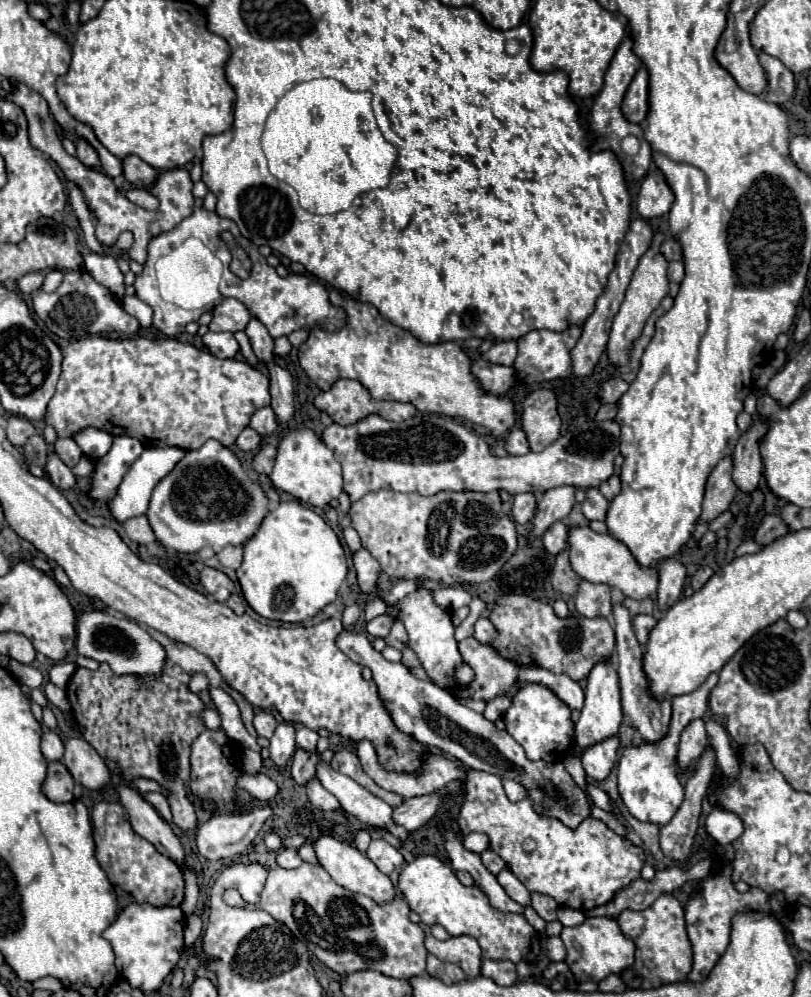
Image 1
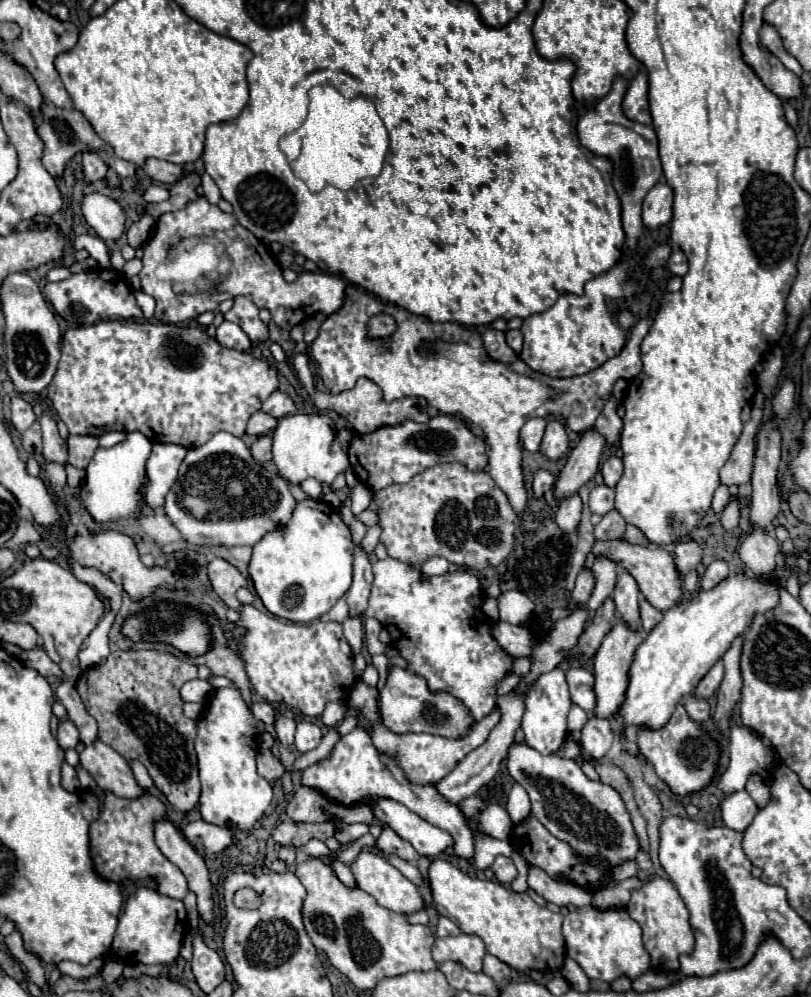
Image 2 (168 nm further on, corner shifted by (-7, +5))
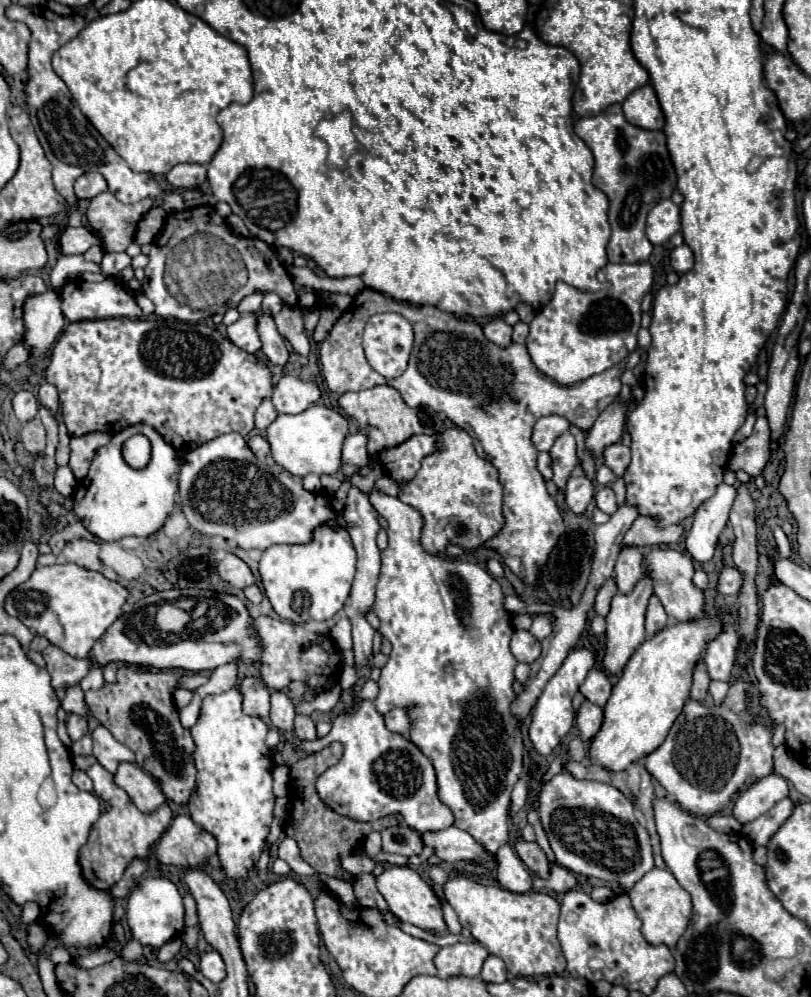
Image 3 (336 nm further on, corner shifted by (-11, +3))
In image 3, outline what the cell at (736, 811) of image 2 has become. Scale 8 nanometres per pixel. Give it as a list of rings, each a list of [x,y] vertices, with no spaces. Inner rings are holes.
[[[778,774],[764,776],[738,796],[732,816],[740,824],[748,824],[786,796],[788,796],[788,782],[782,776],[778,776]]]

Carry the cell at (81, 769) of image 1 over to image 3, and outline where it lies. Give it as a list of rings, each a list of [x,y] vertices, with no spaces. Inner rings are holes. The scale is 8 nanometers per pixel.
[[[130,762],[120,764],[120,768],[114,774],[114,782],[120,788],[124,788],[124,792],[130,796],[134,806],[142,812],[152,812],[166,802],[158,782],[136,764]]]

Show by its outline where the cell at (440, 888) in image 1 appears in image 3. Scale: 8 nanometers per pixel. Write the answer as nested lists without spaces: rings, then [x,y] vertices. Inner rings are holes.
[[[456,876],[444,884],[444,898],[456,910],[460,924],[468,928],[472,936],[488,948],[490,954],[502,958],[508,972],[514,976],[532,978],[564,974],[566,960],[560,952],[560,942],[556,936],[560,906],[548,894],[514,894],[498,886],[478,884],[466,876]]]

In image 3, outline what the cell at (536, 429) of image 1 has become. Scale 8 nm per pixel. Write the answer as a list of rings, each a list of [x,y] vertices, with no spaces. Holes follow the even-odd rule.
[[[570,432],[556,438],[554,446],[550,448],[550,458],[552,458],[552,470],[554,470],[552,480],[560,490],[564,490],[570,472],[578,466],[576,442],[574,442],[574,436]]]

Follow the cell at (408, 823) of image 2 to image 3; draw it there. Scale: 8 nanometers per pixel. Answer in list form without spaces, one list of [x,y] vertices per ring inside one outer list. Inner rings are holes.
[[[456,826],[440,832],[424,832],[422,842],[424,846],[430,846],[434,854],[444,862],[488,862],[494,858],[468,832]]]

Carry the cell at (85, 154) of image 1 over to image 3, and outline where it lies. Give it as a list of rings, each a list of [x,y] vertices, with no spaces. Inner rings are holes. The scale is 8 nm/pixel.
[[[86,172],[74,184],[76,196],[78,198],[86,198],[86,200],[98,196],[104,190],[108,190],[108,184],[106,184],[104,176],[100,176],[100,172]]]

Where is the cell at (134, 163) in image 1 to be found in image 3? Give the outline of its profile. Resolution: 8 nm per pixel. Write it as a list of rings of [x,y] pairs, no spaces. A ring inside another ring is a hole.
[[[176,164],[166,174],[166,180],[174,188],[194,188],[206,180],[206,170],[200,164]]]

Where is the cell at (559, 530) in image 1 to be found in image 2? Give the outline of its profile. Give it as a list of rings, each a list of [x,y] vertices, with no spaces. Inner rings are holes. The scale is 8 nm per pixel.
[[[574,494],[570,498],[564,498],[558,506],[558,512],[556,512],[558,526],[564,532],[572,532],[580,522],[580,512],[582,512],[582,500],[580,500],[578,494]]]

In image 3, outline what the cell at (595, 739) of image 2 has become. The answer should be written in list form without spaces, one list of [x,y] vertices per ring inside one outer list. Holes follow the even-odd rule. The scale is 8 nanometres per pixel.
[[[584,702],[582,708],[578,710],[576,724],[578,724],[580,736],[586,744],[590,744],[592,738],[598,734],[602,722],[604,722],[604,710],[592,702]]]

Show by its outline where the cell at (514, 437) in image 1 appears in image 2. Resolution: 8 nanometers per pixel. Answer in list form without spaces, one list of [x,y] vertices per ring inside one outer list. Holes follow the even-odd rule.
[[[530,418],[530,420],[522,426],[520,442],[522,442],[524,450],[536,452],[536,450],[540,448],[540,442],[542,442],[542,436],[544,436],[544,430],[546,430],[546,424],[548,424],[546,418]]]

